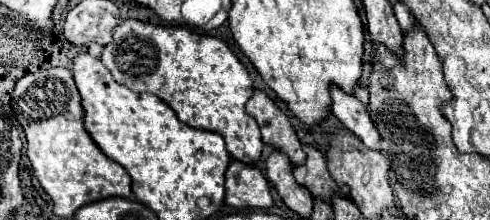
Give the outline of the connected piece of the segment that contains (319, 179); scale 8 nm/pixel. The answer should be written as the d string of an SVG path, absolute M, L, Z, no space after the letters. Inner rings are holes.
M304 145L306 161L302 165L294 167L294 177L300 185L304 185L314 197L322 197L324 201L330 201L332 193L342 193L346 195L346 187L340 187L328 173L324 155L312 147Z

